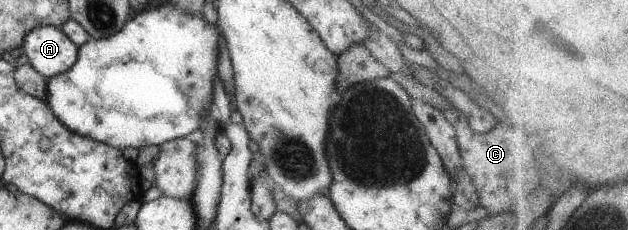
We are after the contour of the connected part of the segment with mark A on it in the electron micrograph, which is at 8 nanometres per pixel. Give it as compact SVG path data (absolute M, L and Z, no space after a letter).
M33 28L24 37L22 46L33 69L46 78L65 73L77 61L78 45L61 28Z

